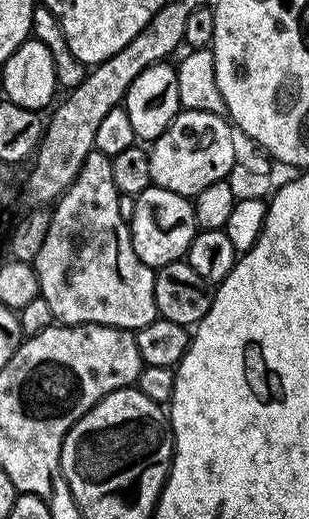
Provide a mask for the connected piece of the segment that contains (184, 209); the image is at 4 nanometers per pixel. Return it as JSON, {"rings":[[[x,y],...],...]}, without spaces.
{"rings":[[[152,185],[135,196],[135,208],[129,226],[133,249],[139,260],[152,269],[158,269],[186,256],[197,230],[195,209],[188,196]]]}

